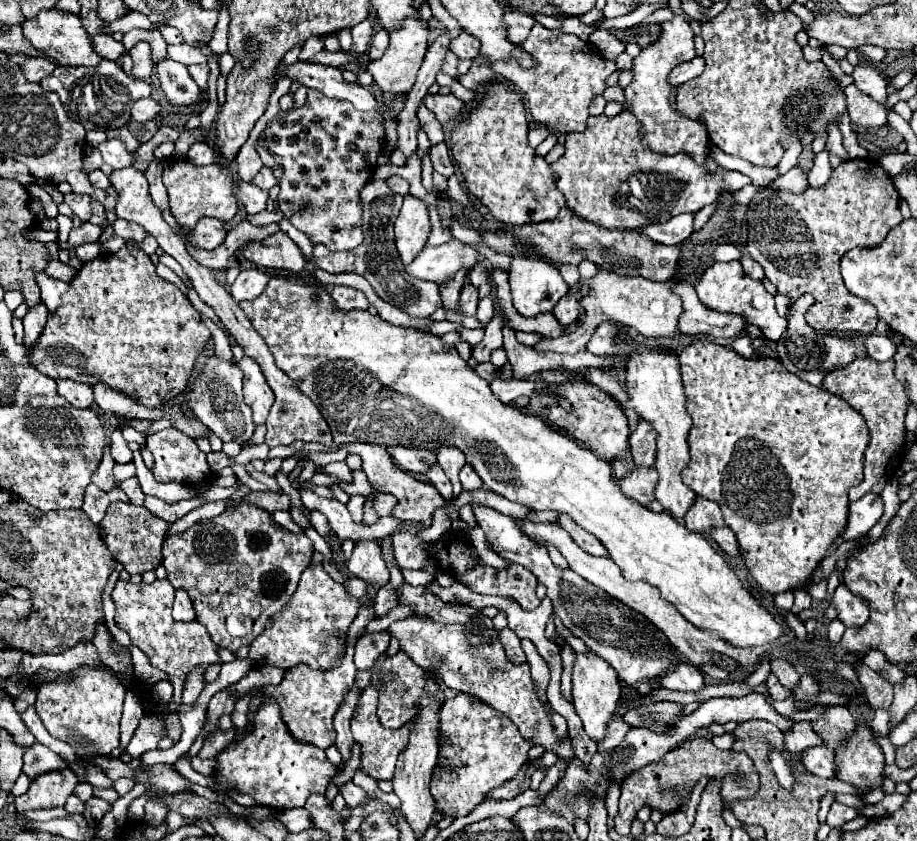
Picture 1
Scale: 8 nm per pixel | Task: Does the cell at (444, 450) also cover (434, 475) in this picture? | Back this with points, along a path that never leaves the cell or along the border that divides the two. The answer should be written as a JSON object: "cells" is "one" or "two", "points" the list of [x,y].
{"cells":"two","points":[[438,464],[443,468],[443,471],[445,471],[447,477],[449,477],[449,479],[451,480],[453,486],[453,498]]}

